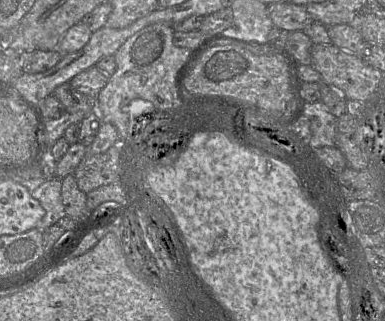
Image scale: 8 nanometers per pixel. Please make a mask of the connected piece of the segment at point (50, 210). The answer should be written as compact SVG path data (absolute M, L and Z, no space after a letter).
M54 177L48 179L36 190L31 192L45 210L45 215L40 222L40 228L46 229L55 224L59 219L64 218L66 212L62 203L62 179Z

